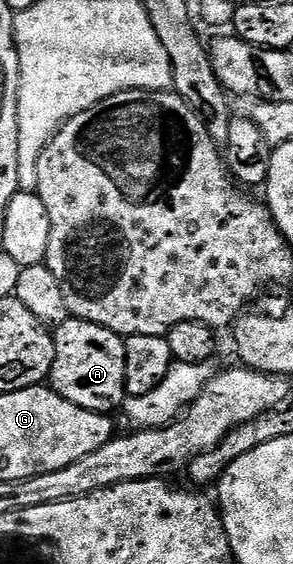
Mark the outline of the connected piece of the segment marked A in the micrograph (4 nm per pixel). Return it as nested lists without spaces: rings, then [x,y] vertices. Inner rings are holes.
[[[70,318],[55,325],[54,366],[50,377],[50,387],[62,398],[74,402],[91,412],[112,414],[126,399],[124,379],[126,378],[125,337],[106,330],[94,322]]]

